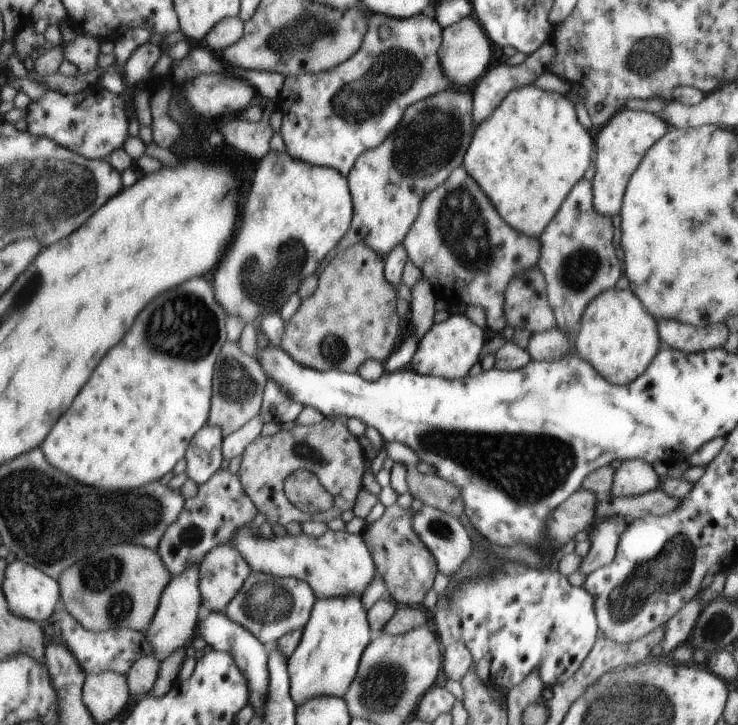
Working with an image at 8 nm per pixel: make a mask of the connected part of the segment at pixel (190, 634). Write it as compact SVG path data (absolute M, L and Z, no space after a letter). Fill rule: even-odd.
M194 564L184 568L182 574L173 576L160 596L158 608L146 632L146 638L152 646L152 655L158 661L165 660L174 650L189 646L193 641L202 601L198 568L199 564Z

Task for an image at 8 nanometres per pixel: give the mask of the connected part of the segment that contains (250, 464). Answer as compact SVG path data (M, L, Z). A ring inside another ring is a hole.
M325 417L314 426L296 425L292 430L282 429L272 436L258 436L243 453L237 476L242 488L256 506L257 512L266 516L270 526L280 524L288 528L291 522L299 522L301 525L314 520L327 524L340 517L343 512L354 510L363 488L364 461L365 456L358 437L353 436L347 425L340 422L338 417ZM298 470L312 472L324 489L332 494L332 510L315 516L300 511L288 500L284 491L286 478Z

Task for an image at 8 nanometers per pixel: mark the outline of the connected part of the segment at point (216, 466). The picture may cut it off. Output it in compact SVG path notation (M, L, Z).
M202 426L186 452L186 474L196 484L204 485L222 466L223 436L218 426Z

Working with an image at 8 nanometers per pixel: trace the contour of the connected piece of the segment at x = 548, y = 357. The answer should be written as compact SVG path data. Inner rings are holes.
M553 327L532 333L526 350L531 361L554 361L569 354L570 342L565 331Z

